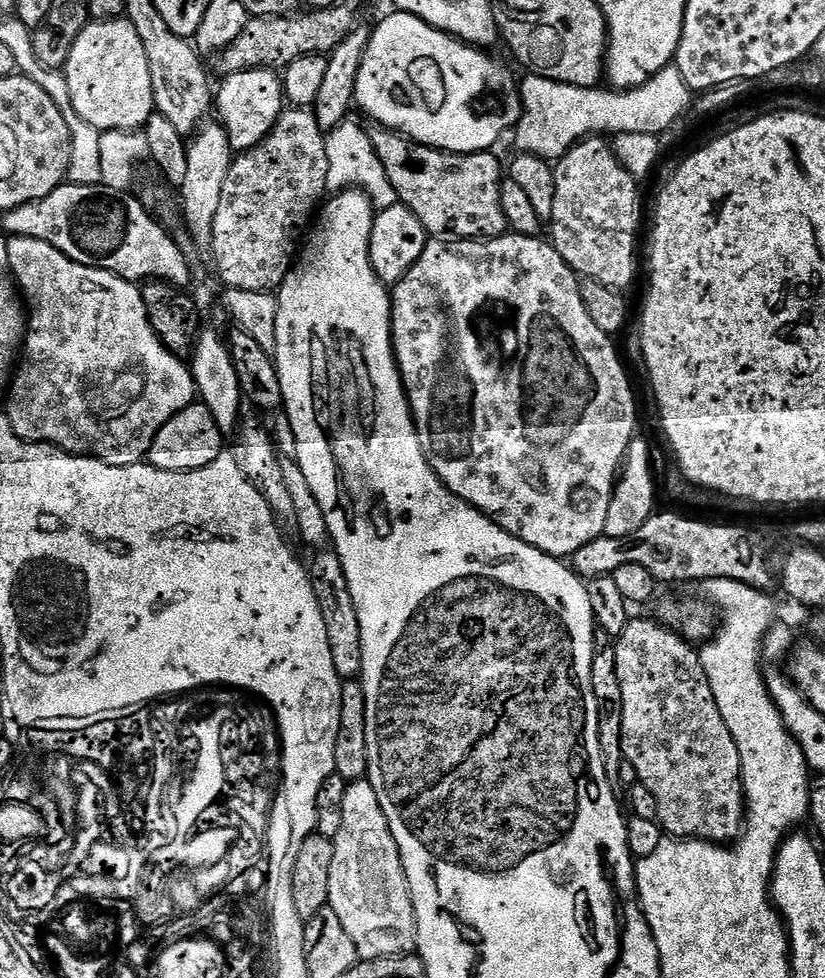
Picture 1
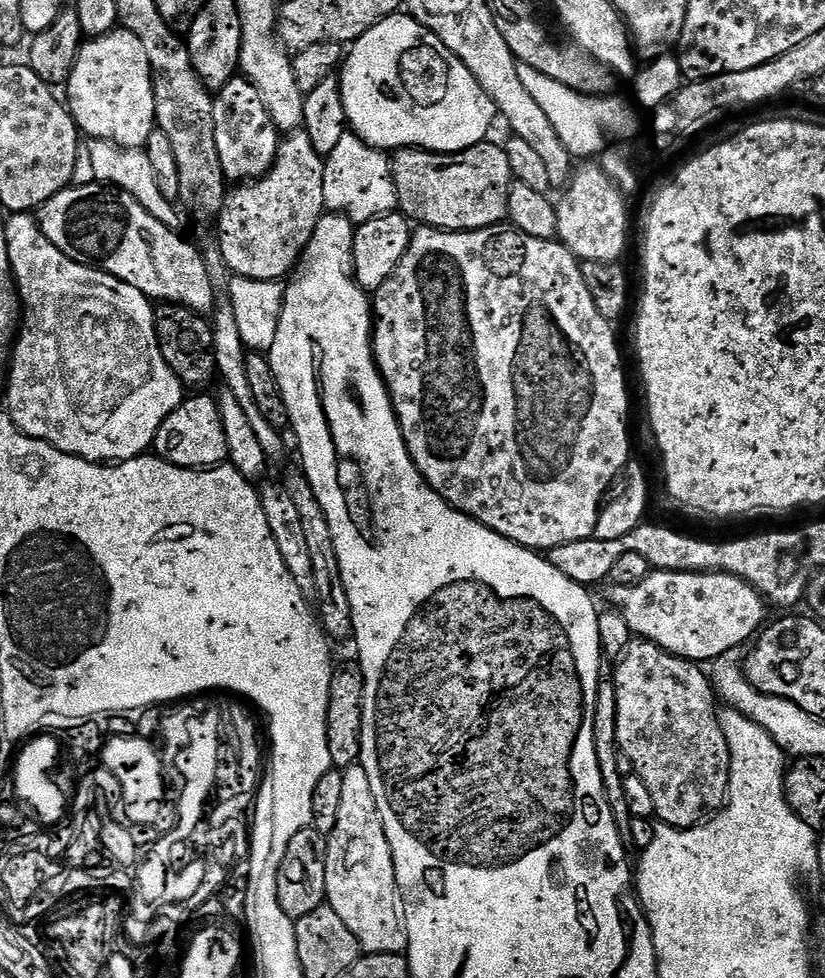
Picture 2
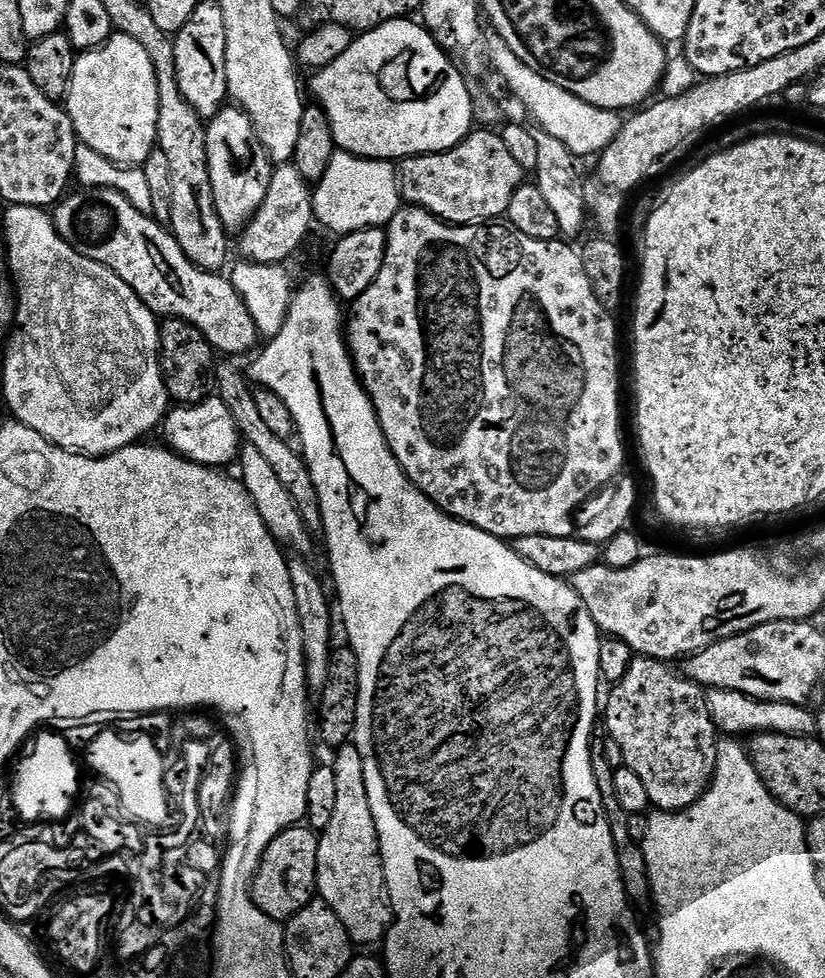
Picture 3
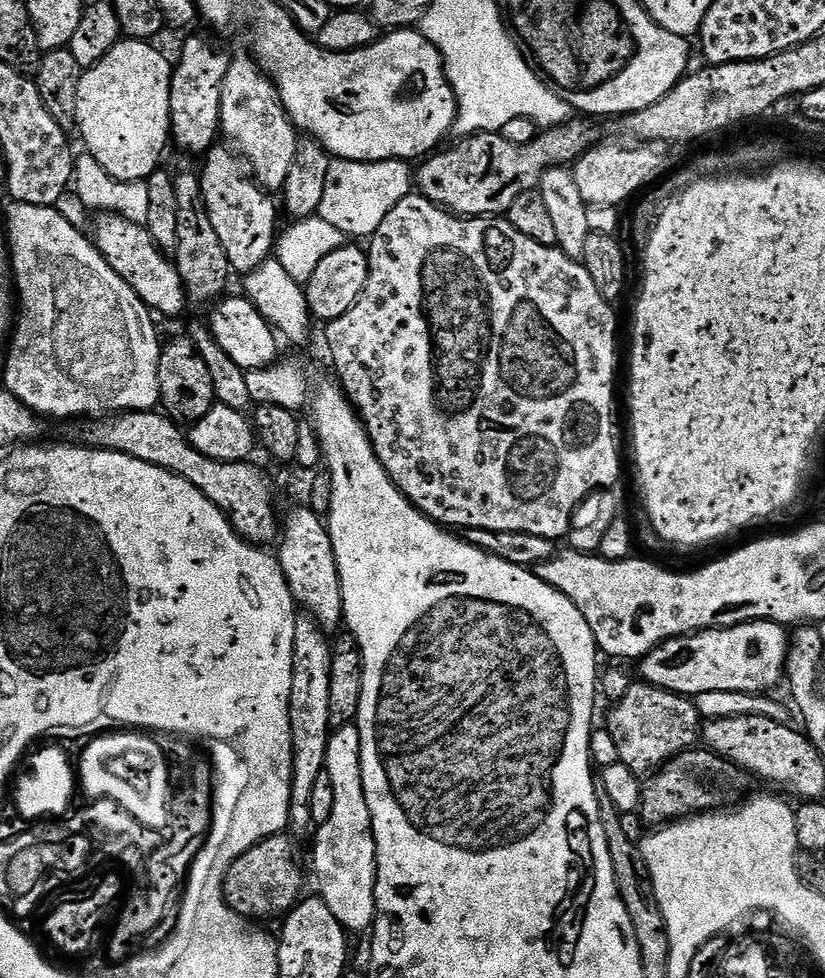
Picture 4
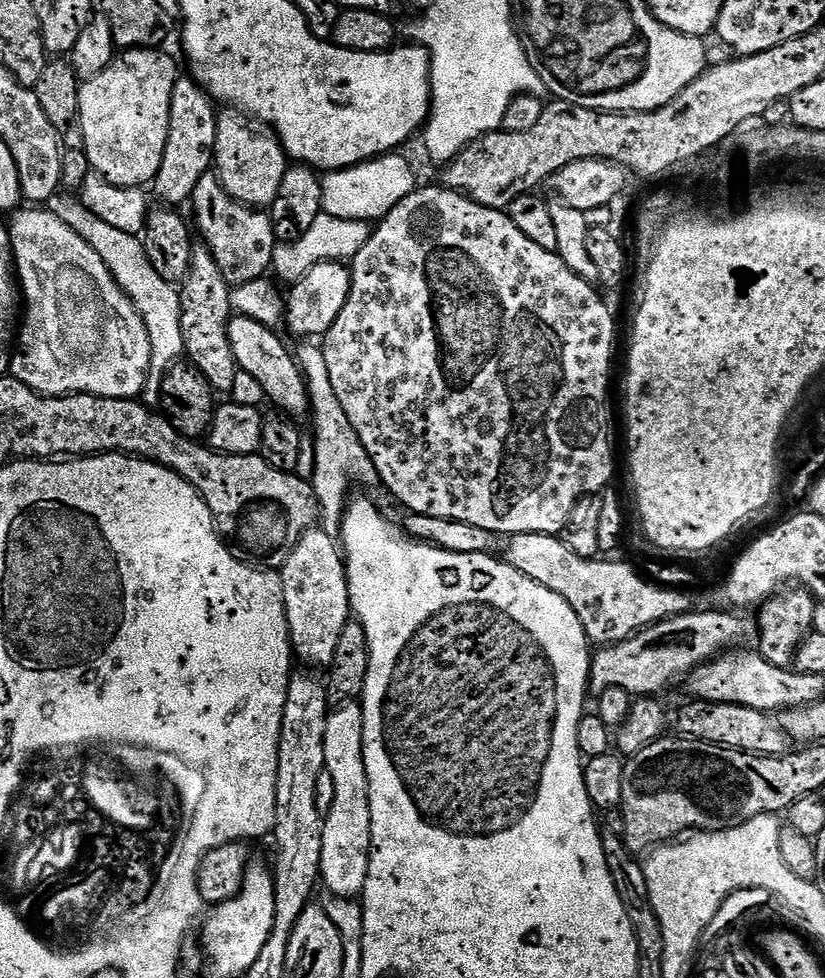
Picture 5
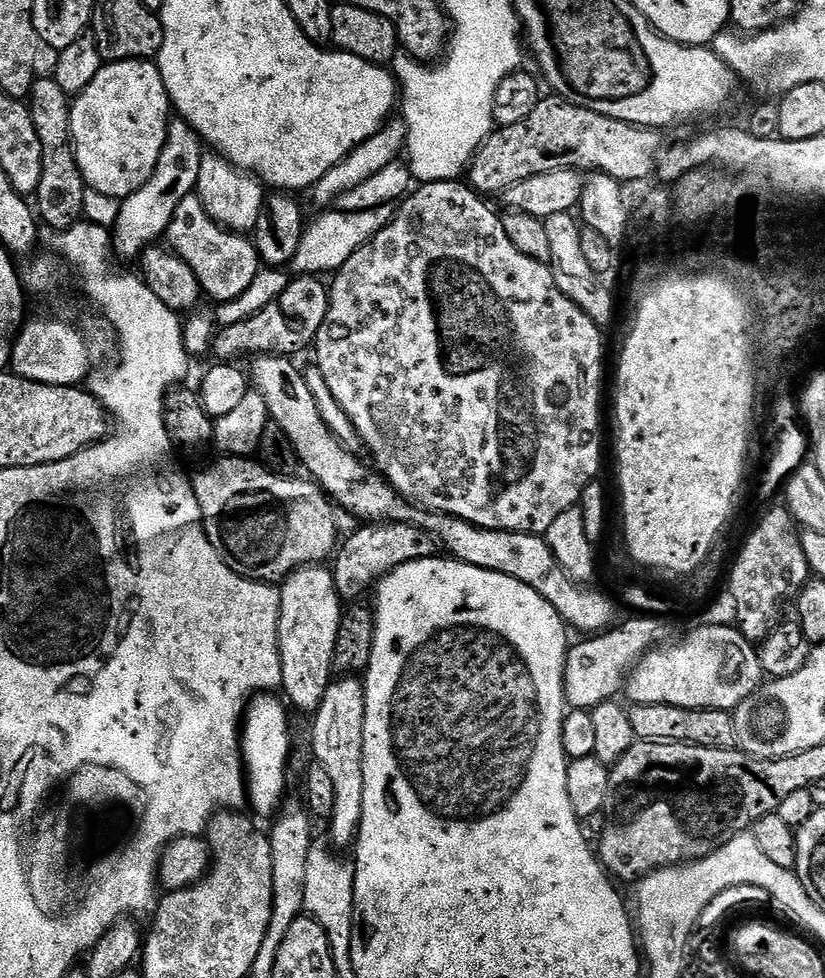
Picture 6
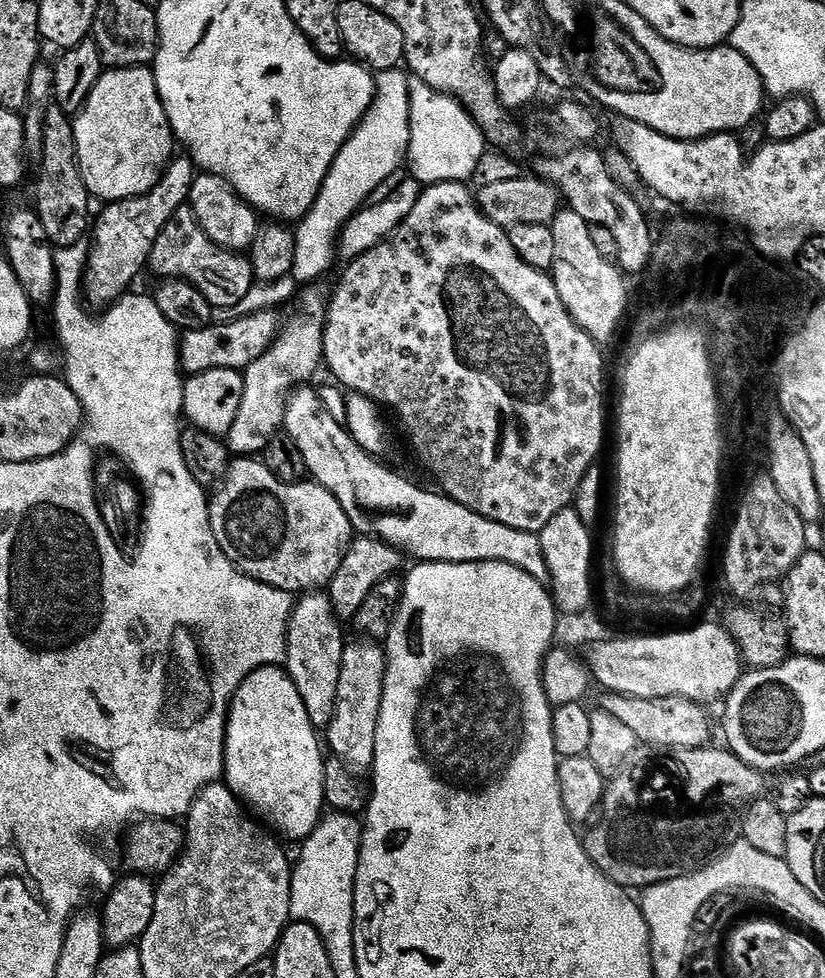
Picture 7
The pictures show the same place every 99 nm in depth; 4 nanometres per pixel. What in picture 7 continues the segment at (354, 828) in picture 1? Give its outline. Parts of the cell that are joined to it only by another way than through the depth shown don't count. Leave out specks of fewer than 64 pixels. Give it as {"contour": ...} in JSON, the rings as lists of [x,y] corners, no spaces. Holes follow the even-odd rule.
{"contour":[[[359,639],[353,644],[351,641],[344,645],[342,670],[338,674],[336,713],[326,729],[328,735],[326,744],[331,755],[343,759],[348,768],[368,770],[371,769],[374,758],[374,738],[378,730],[378,714],[382,706],[382,690],[388,658],[385,649],[377,641]]]}

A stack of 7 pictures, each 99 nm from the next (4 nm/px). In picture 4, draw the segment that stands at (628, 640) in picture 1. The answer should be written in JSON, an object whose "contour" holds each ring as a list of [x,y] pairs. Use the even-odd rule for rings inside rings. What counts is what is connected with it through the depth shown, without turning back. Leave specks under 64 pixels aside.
{"contour":[[[633,682],[626,690],[626,698],[611,705],[606,727],[614,746],[618,746],[618,758],[630,771],[648,774],[660,767],[665,760],[697,747],[702,736],[702,717],[695,703],[677,692],[662,690],[653,684]]]}

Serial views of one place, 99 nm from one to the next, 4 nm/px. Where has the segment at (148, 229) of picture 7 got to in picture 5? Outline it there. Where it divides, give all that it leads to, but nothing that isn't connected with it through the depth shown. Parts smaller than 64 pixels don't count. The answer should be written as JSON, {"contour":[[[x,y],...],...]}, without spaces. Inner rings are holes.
{"contour":[[[191,78],[177,79],[170,98],[170,126],[162,166],[154,181],[154,189],[168,206],[187,205],[192,199],[194,186],[209,175],[214,164],[214,138],[218,108],[211,96]]]}

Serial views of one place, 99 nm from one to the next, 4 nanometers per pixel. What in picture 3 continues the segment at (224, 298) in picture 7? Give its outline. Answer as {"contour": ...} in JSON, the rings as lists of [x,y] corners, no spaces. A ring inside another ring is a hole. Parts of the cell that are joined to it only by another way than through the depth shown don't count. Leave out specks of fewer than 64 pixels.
{"contour":[[[226,106],[213,120],[206,124],[206,158],[210,166],[210,186],[214,190],[214,206],[218,210],[218,218],[224,223],[229,233],[239,234],[247,228],[248,223],[258,214],[258,210],[266,202],[266,194],[270,190],[274,165],[268,158],[268,152],[262,146],[258,134],[254,130],[254,122],[235,106]]]}

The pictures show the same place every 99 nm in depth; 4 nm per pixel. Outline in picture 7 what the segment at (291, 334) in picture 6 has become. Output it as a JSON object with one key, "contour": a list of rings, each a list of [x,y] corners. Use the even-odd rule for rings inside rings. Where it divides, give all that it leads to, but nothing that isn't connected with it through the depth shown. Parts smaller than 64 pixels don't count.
{"contour":[[[279,311],[252,313],[248,317],[238,318],[236,321],[212,323],[202,330],[183,333],[180,341],[180,362],[183,371],[188,376],[197,376],[206,370],[234,370],[240,372],[250,367],[276,341],[282,329]]]}

